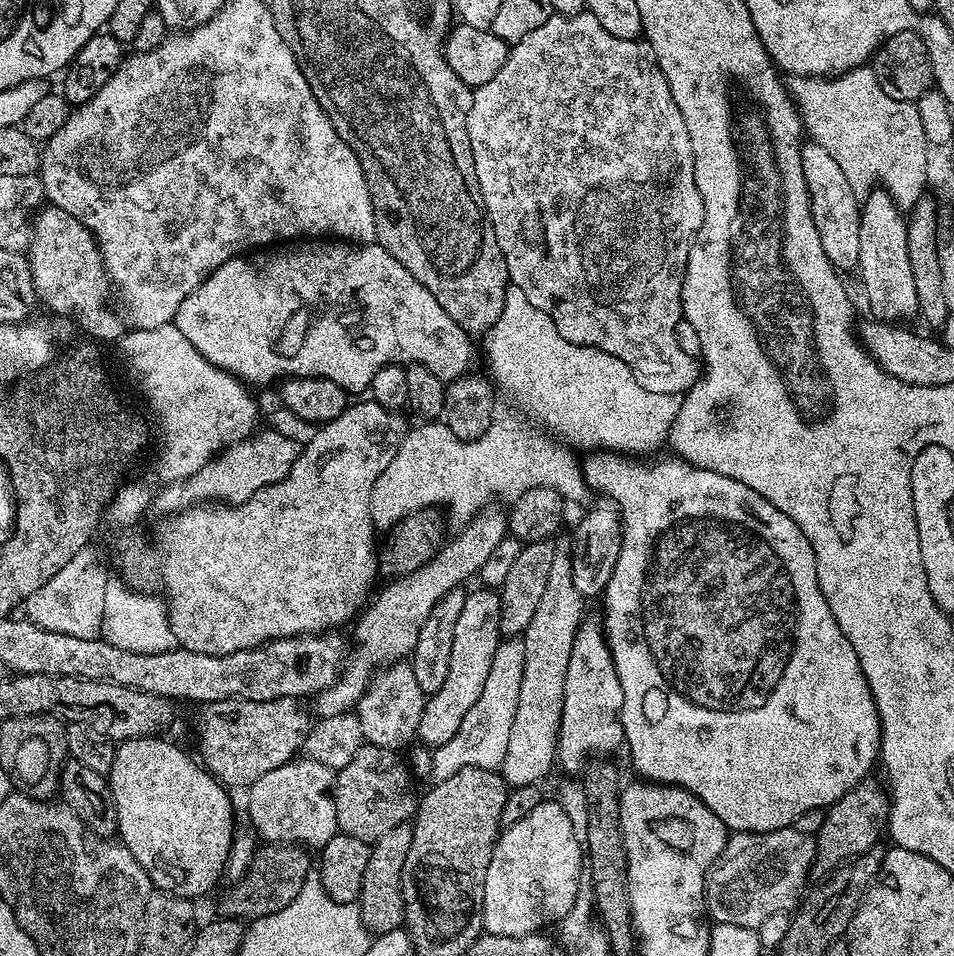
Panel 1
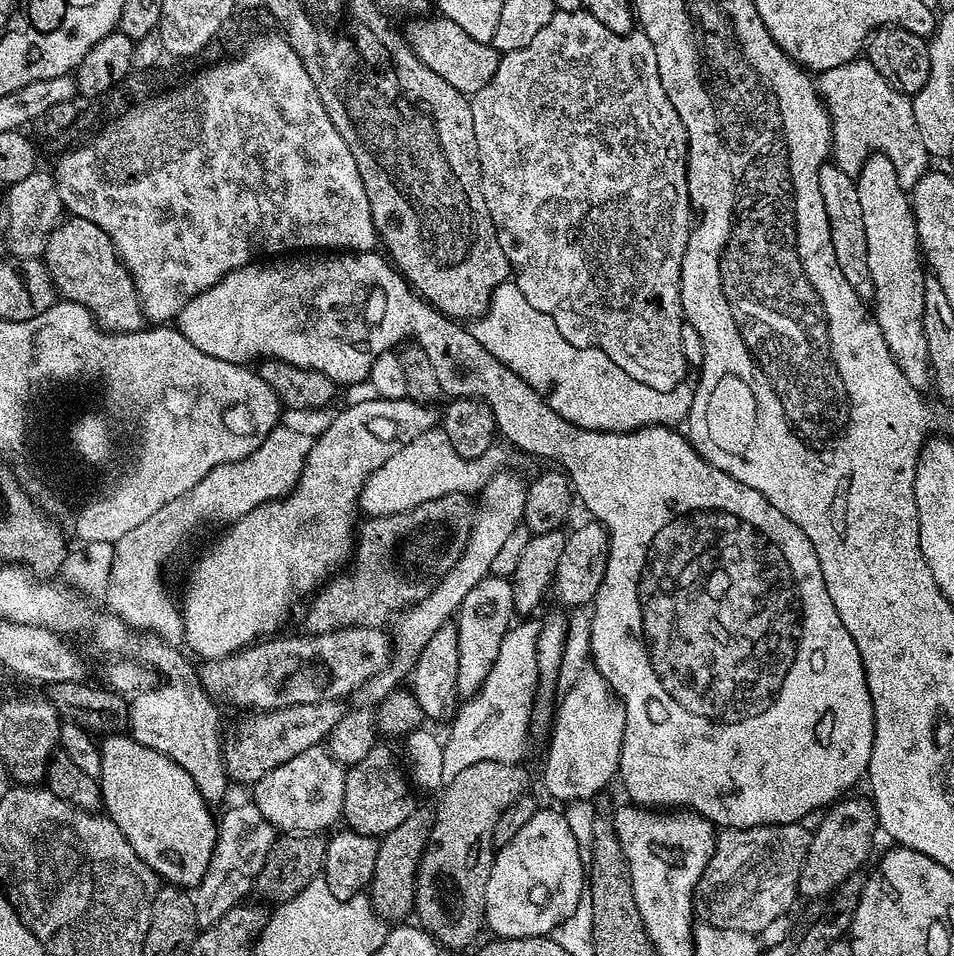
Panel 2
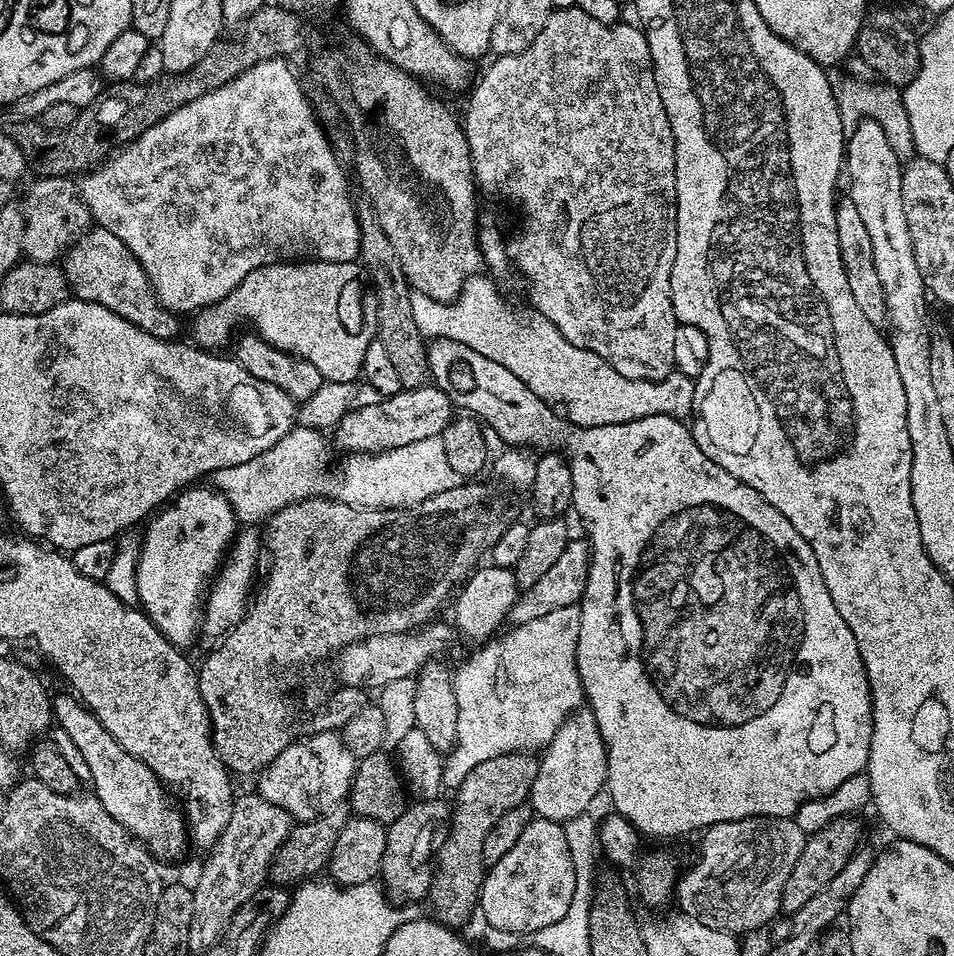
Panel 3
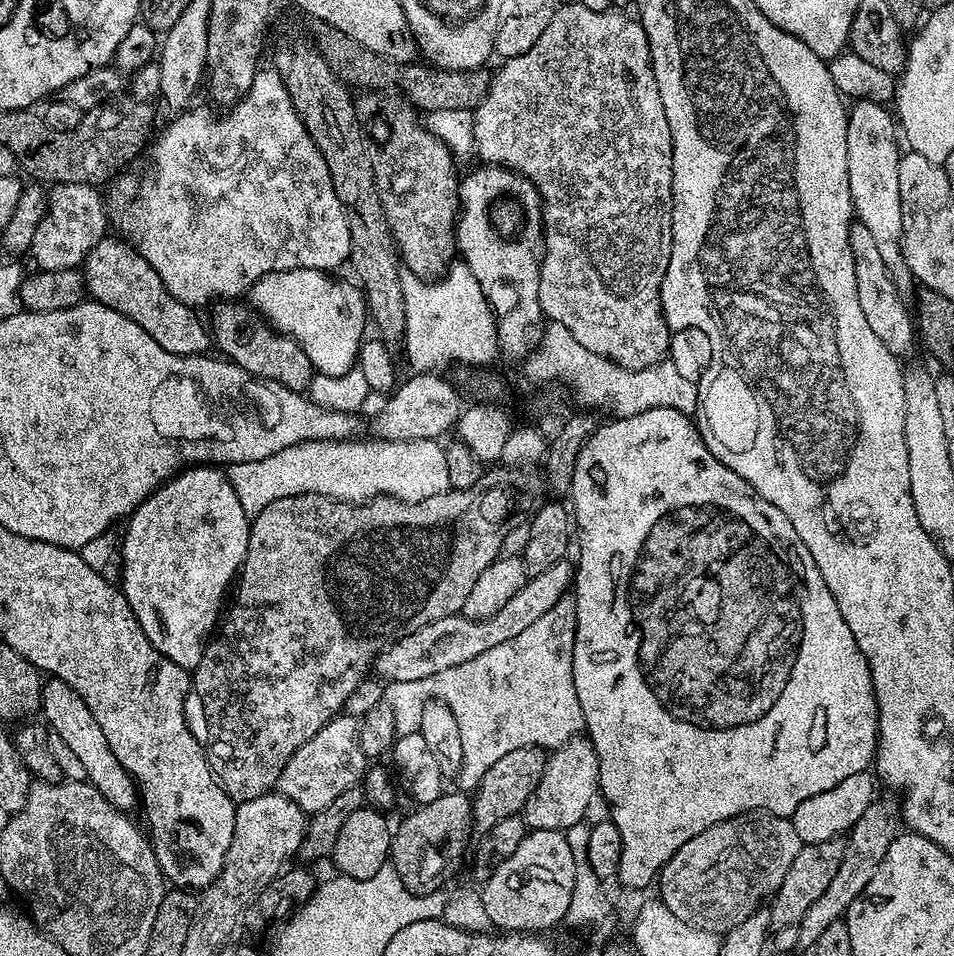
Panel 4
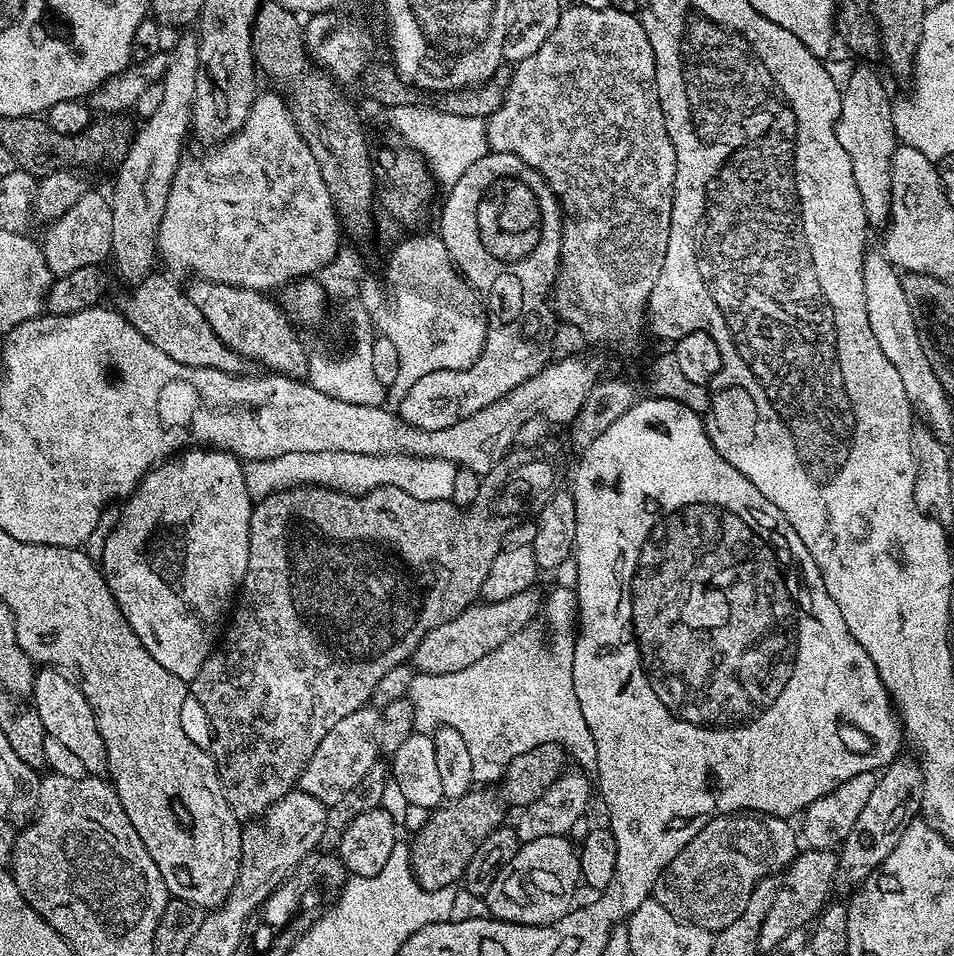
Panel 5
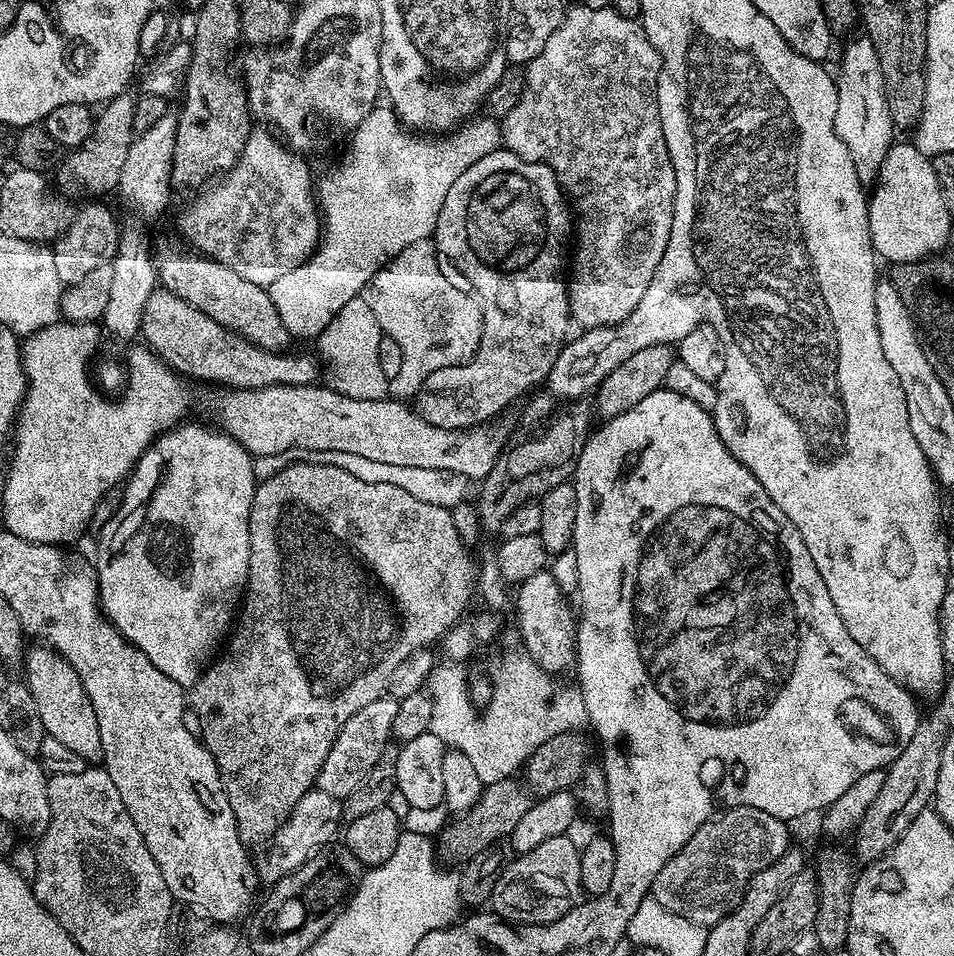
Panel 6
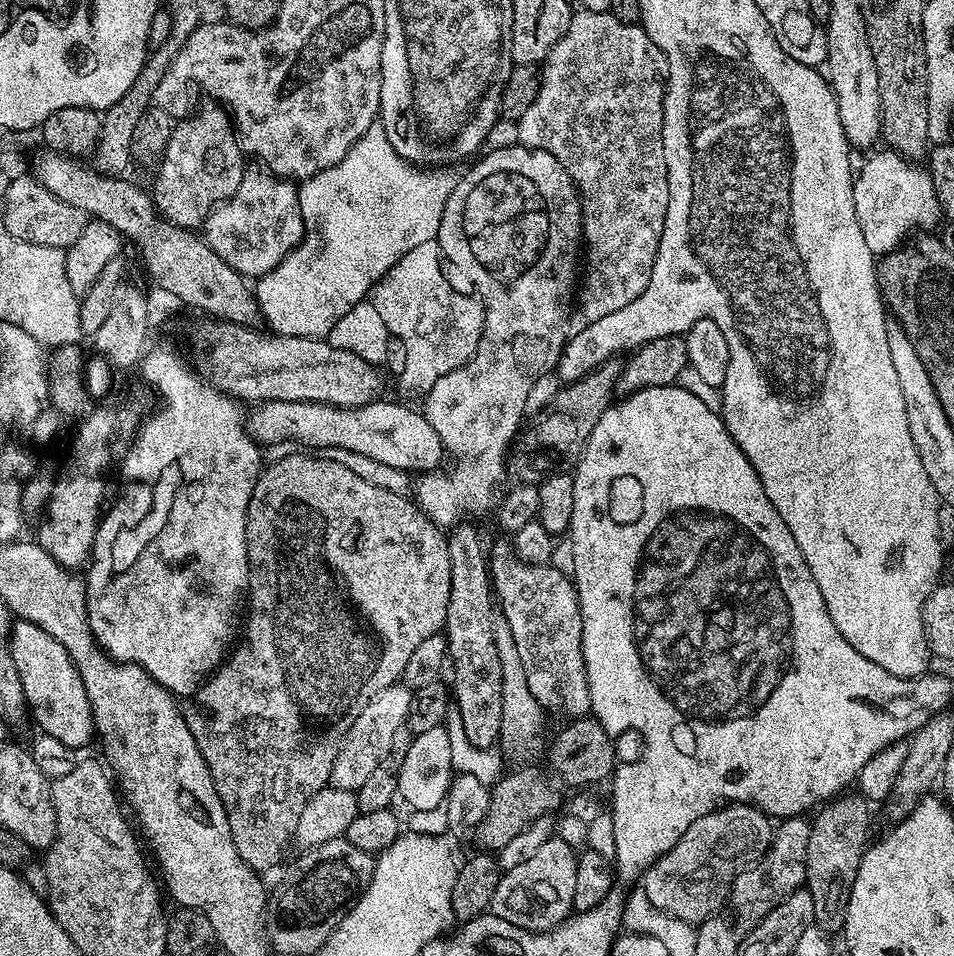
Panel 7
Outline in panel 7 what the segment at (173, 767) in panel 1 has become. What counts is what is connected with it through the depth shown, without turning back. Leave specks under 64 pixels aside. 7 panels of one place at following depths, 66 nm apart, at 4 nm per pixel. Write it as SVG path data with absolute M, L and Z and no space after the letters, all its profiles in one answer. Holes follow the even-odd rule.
M17 619L10 629L10 637L7 641L10 654L14 658L14 666L18 670L18 678L22 678L22 690L24 691L24 701L28 703L28 710L31 719L36 719L36 724L41 733L50 738L56 738L62 742L63 746L68 746L75 750L82 750L91 742L92 736L97 735L96 720L92 717L92 707L90 698L86 698L86 686L82 686L82 674L78 674L76 664L70 658L66 646L58 642L58 638L50 638L42 626L34 622Z

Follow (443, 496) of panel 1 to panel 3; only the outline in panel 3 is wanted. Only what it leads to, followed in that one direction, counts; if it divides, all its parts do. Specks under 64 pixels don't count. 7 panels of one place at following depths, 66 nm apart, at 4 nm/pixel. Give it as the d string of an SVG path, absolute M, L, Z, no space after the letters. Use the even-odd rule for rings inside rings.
M440 436L422 438L384 452L358 452L347 459L340 472L338 499L353 508L407 508L409 504L442 494L442 490L450 490L458 483Z

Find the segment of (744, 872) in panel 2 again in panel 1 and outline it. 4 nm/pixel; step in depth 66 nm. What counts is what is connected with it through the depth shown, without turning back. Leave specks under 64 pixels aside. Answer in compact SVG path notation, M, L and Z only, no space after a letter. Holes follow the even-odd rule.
M793 827L769 832L732 832L722 854L704 877L707 915L717 924L758 929L774 914L791 913L802 899L804 883L810 880L815 860L815 835L799 833Z

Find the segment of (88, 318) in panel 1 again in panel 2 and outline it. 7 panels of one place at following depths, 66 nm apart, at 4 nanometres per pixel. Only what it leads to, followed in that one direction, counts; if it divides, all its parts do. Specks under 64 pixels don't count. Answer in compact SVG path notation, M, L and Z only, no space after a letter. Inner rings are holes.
M69 215L50 234L42 259L57 293L63 299L86 306L104 331L138 332L145 327L144 307L140 305L140 295L132 275L120 260L106 230L94 226L94 222Z

